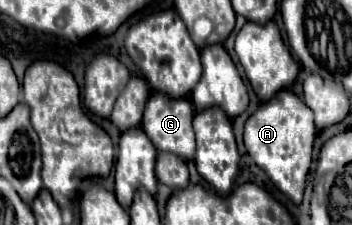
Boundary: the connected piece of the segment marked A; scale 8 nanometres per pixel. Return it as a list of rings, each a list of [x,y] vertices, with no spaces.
[[[281,90],[281,94],[275,94],[269,102],[261,104],[255,114],[245,124],[243,142],[247,148],[247,154],[253,158],[253,162],[267,172],[271,182],[293,202],[301,204],[307,174],[311,168],[311,156],[313,156],[313,144],[315,144],[315,130],[313,112],[305,102],[295,96],[289,90]]]

